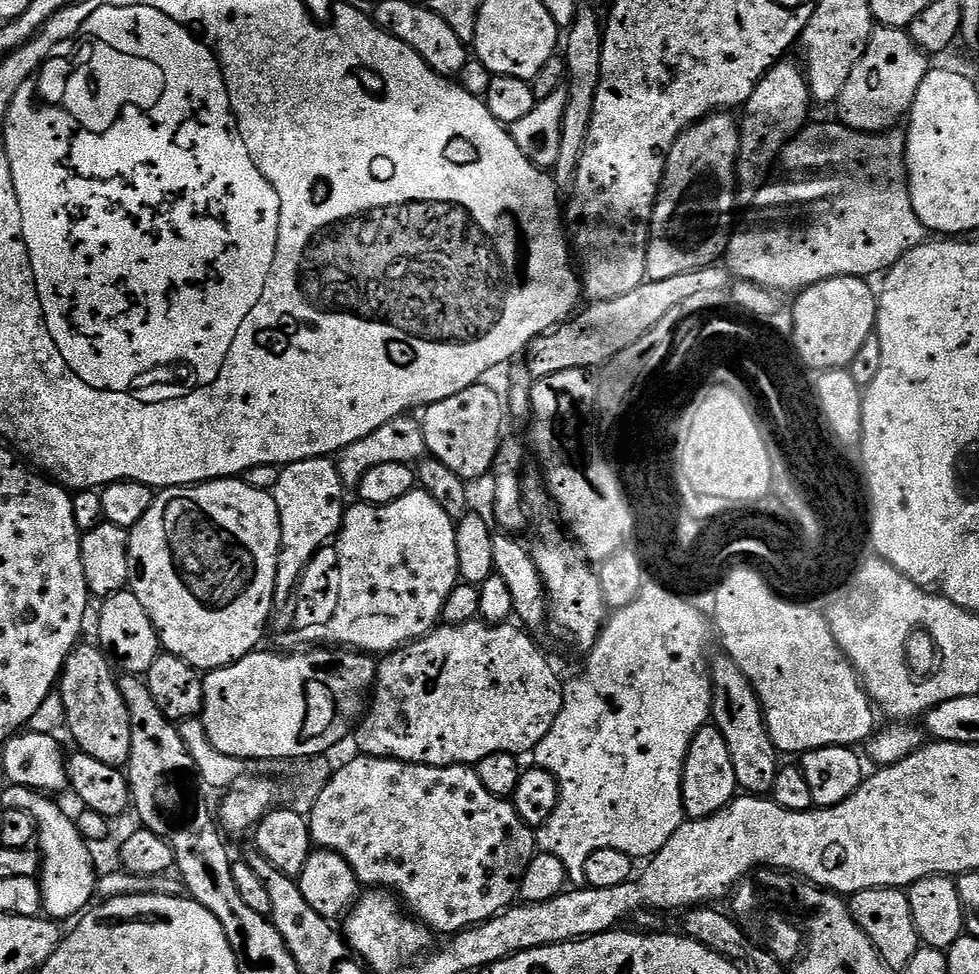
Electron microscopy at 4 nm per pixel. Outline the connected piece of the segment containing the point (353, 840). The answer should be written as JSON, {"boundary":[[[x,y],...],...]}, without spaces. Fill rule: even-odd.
{"boundary":[[[356,754],[356,757],[349,764],[344,764],[341,768],[339,765],[333,771],[329,781],[325,784],[325,788],[318,794],[313,810],[306,819],[308,829],[312,831],[312,843],[316,848],[329,848],[332,852],[344,856],[346,862],[350,862],[356,879],[360,881],[361,885],[375,886],[380,890],[391,890],[423,923],[437,933],[455,934],[462,932],[465,928],[481,924],[482,921],[489,920],[491,916],[496,916],[499,912],[505,912],[507,908],[513,907],[520,894],[522,878],[538,851],[533,825],[520,818],[516,812],[515,804],[509,802],[505,797],[490,794],[490,790],[486,790],[486,786],[482,786],[482,778],[478,778],[475,767],[466,764],[451,764],[445,768],[439,768],[438,766],[391,760],[385,756]]]}

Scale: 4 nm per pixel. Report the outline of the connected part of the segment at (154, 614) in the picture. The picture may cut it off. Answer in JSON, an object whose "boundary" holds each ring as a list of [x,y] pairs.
{"boundary":[[[243,479],[208,480],[205,484],[189,484],[187,488],[165,488],[157,491],[152,498],[150,510],[128,532],[128,588],[142,602],[150,622],[160,636],[161,649],[169,656],[182,658],[201,673],[213,672],[228,664],[238,662],[244,656],[261,647],[264,627],[268,624],[268,615],[274,609],[276,599],[276,575],[278,574],[278,554],[280,553],[280,511],[274,502],[271,491],[263,492],[254,486],[245,484]]]}

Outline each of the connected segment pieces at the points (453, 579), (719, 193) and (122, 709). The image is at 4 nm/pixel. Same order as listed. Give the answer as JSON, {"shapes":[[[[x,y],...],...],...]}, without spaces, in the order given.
{"shapes":[[[[413,490],[389,504],[356,502],[344,513],[344,522],[335,537],[340,544],[340,564],[344,564],[344,600],[336,602],[338,554],[325,546],[308,563],[294,593],[296,617],[292,624],[296,640],[309,640],[312,646],[347,646],[365,654],[387,654],[427,636],[441,623],[440,615],[460,580],[456,524],[446,510],[423,490]]],[[[713,114],[691,124],[670,150],[664,182],[652,212],[648,280],[674,278],[674,274],[704,268],[717,263],[716,255],[725,251],[733,231],[732,211],[738,208],[736,159],[740,149],[740,129],[737,121],[728,116],[731,115]]],[[[77,646],[72,649],[60,674],[58,695],[64,703],[66,732],[76,739],[75,747],[90,754],[90,758],[98,758],[98,762],[106,762],[115,768],[127,765],[130,758],[130,714],[126,702],[122,702],[117,673],[99,647]]]]}

